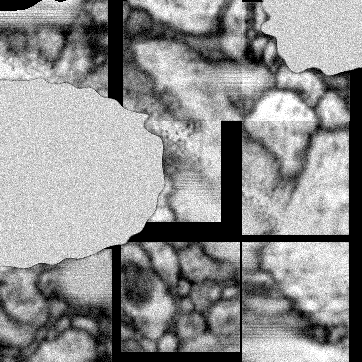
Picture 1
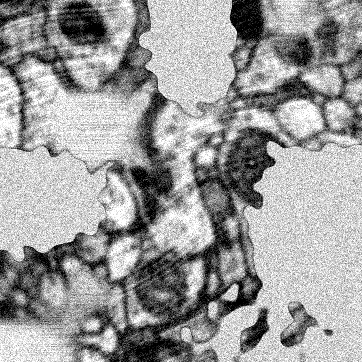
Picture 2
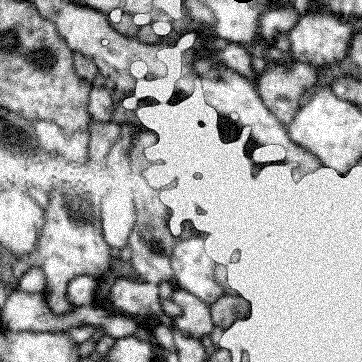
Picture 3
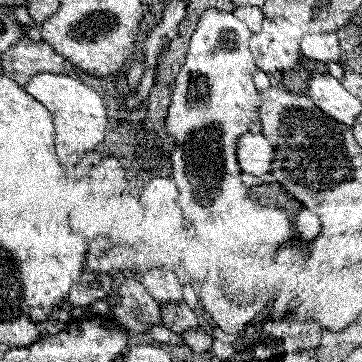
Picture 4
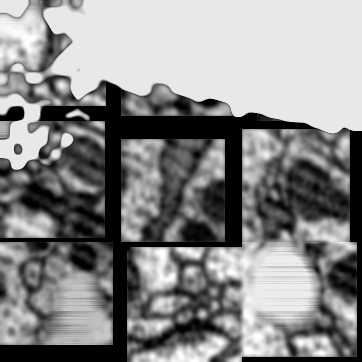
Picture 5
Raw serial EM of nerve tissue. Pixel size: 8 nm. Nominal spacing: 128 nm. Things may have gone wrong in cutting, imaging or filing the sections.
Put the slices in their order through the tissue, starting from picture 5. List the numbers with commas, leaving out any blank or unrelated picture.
5, 2, 4, 1, 3

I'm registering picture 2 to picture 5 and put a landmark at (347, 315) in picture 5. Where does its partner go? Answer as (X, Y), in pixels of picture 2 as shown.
(69, 61)

